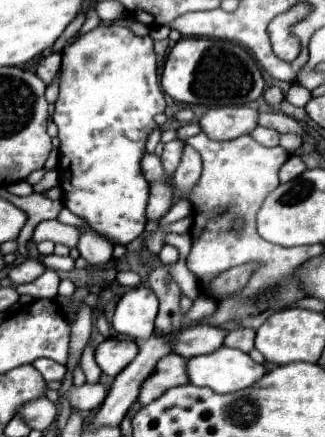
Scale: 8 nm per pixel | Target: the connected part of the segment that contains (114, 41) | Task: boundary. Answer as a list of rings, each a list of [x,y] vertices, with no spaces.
[[[114,23],[110,27],[96,27],[76,39],[62,51],[60,95],[54,107],[54,123],[58,127],[60,155],[58,155],[58,183],[62,189],[62,203],[84,217],[92,229],[111,242],[126,246],[146,229],[146,205],[150,187],[142,175],[140,161],[146,153],[148,135],[160,125],[154,121],[158,113],[166,111],[164,91],[160,89],[156,73],[156,55],[150,37],[138,37],[128,27]]]

